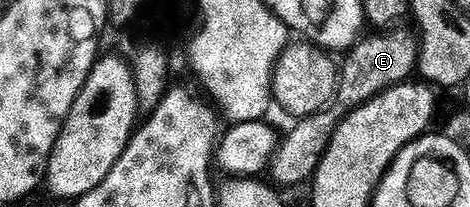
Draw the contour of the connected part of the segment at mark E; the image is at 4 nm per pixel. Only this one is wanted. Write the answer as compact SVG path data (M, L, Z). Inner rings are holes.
M397 26L373 35L362 37L354 48L348 51L345 64L340 67L338 90L333 99L323 110L315 115L302 117L295 122L289 134L282 137L269 165L270 179L276 185L293 186L304 181L310 181L320 159L327 149L336 126L355 108L371 100L377 93L383 92L393 85L408 81L418 67L419 43L412 29Z

